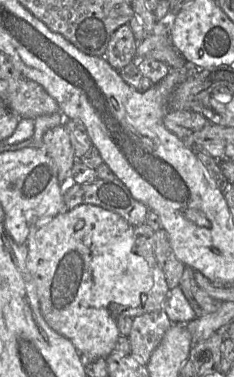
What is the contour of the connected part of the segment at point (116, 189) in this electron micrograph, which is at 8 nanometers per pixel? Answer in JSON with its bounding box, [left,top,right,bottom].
[63,177,149,227]

